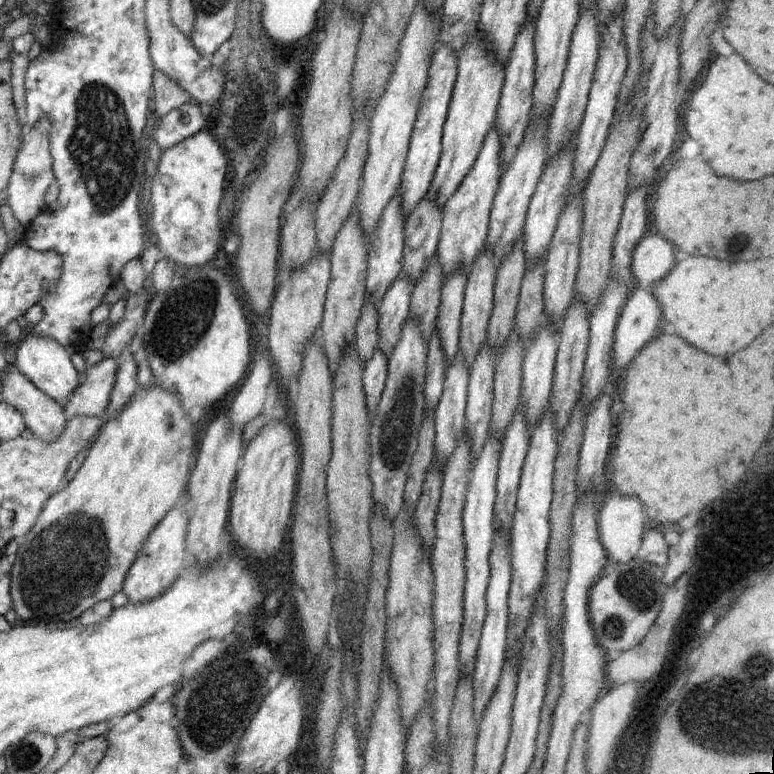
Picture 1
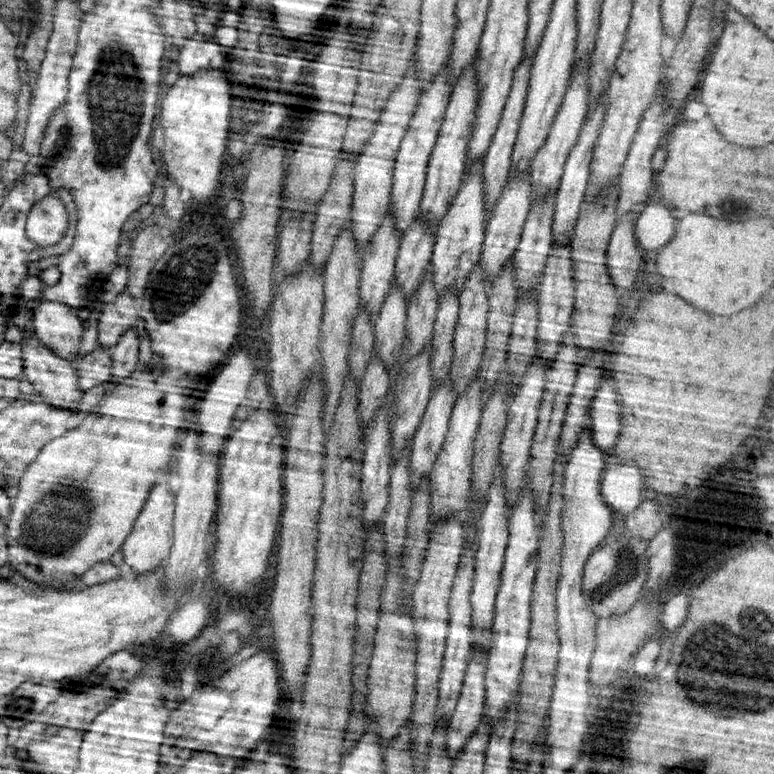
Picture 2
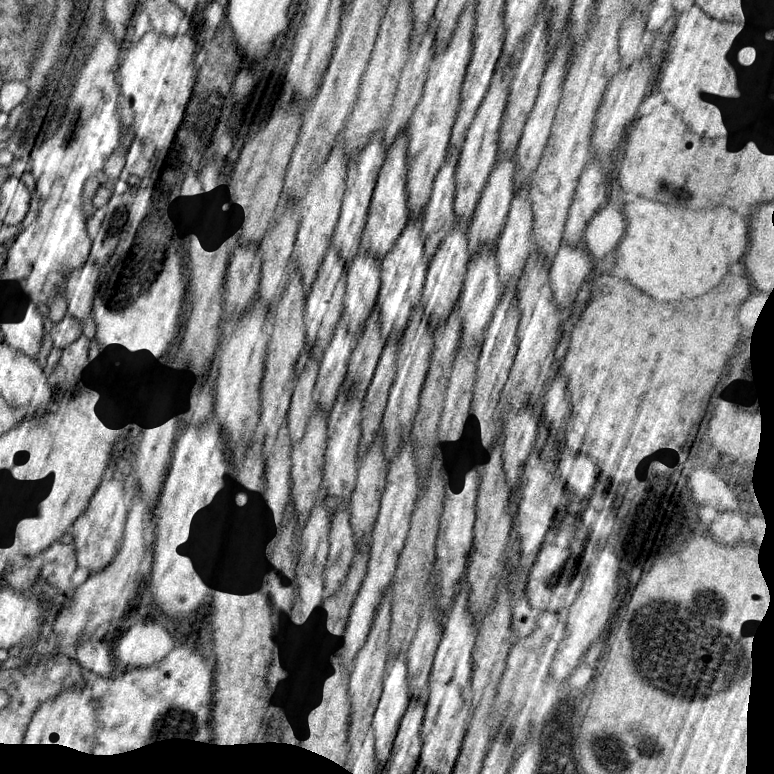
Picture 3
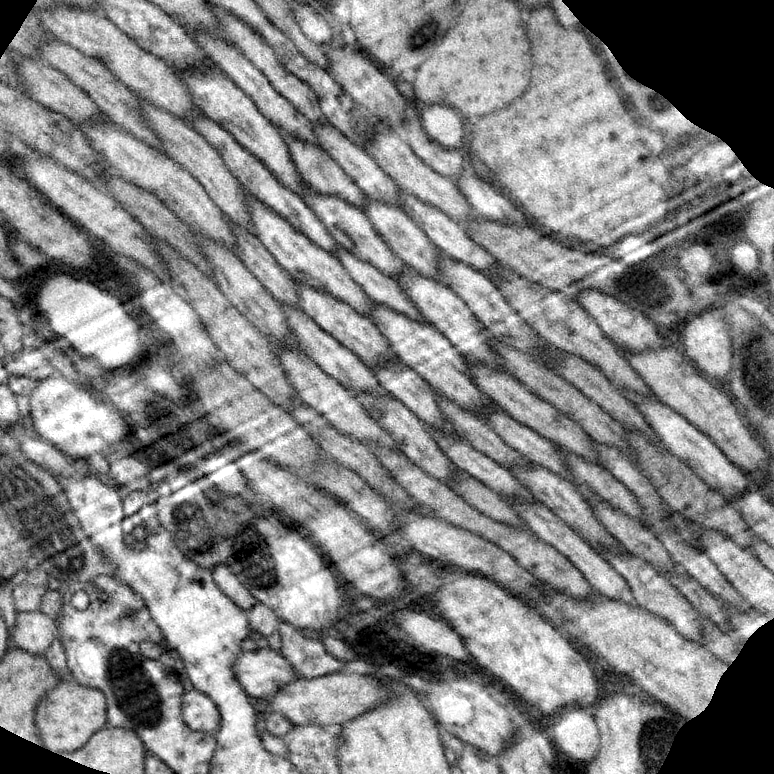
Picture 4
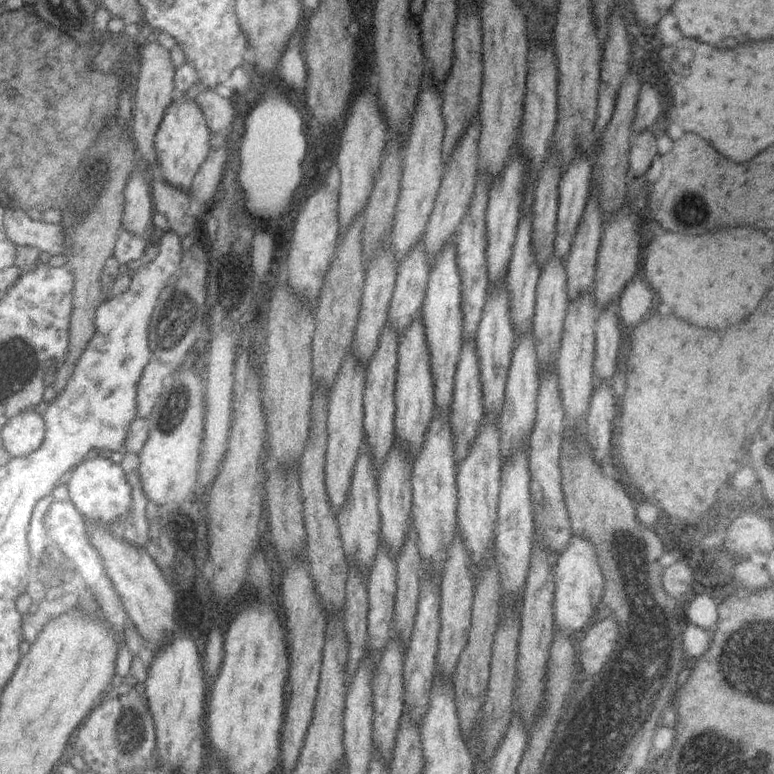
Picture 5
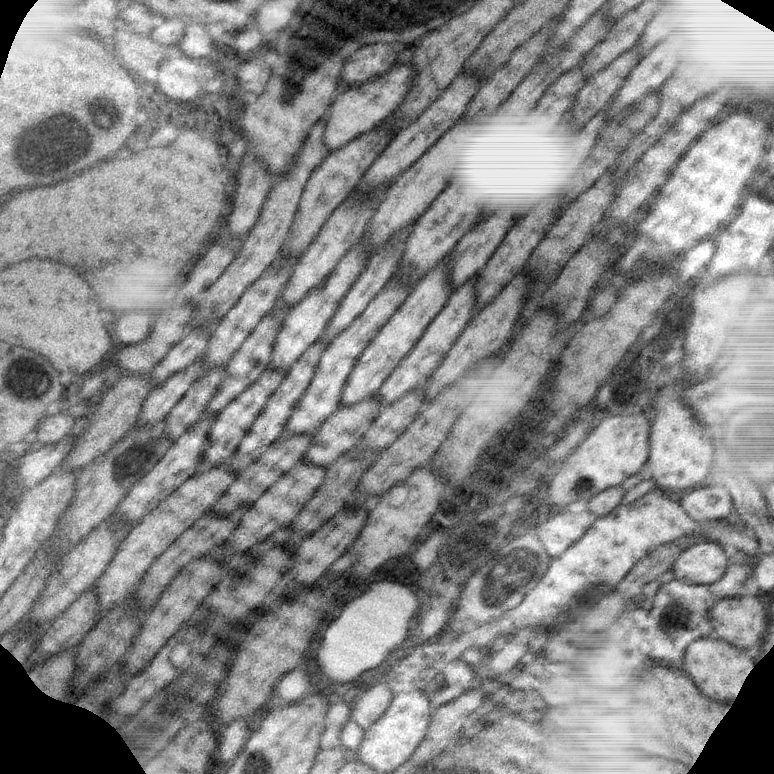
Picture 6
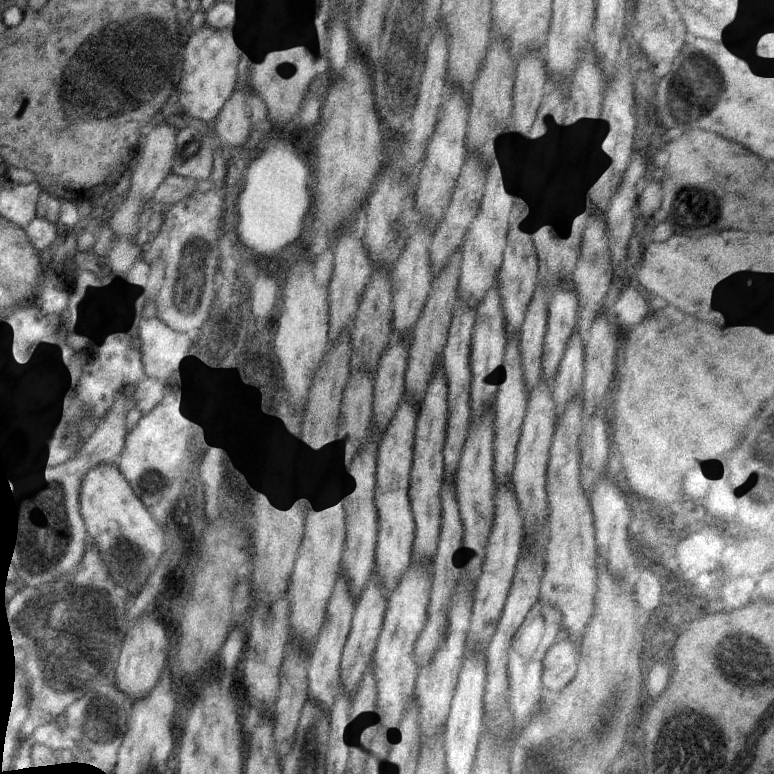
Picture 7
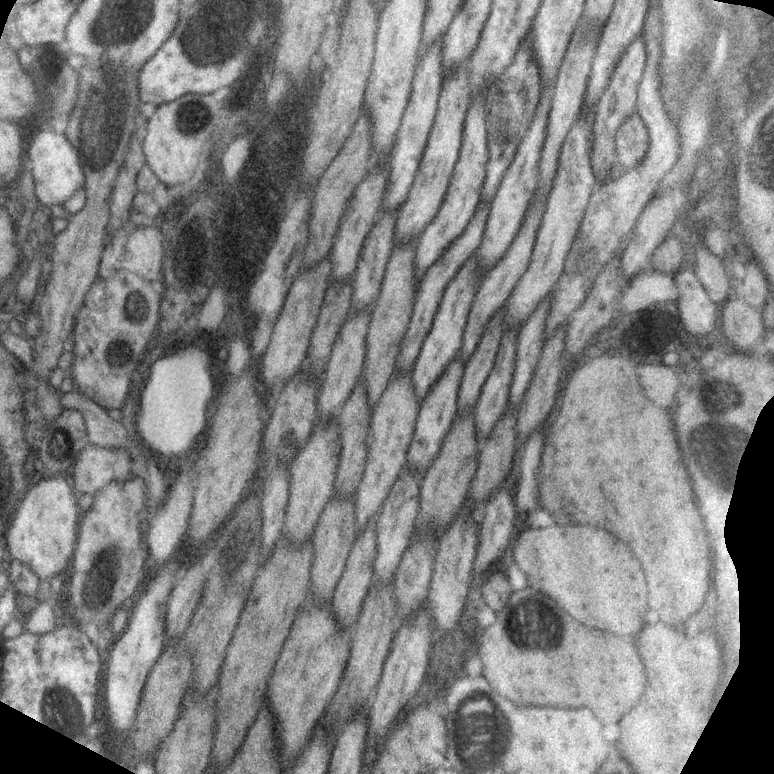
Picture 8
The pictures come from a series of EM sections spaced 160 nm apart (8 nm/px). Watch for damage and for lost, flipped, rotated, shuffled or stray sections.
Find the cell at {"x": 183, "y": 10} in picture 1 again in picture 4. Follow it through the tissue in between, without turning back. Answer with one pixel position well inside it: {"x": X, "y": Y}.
{"x": 31, "y": 362}

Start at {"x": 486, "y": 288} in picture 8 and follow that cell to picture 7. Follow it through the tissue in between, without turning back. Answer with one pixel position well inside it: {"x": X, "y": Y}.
{"x": 511, "y": 402}

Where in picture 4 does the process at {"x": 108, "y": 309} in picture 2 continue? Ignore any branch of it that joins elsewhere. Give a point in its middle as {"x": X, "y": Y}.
{"x": 224, "y": 575}

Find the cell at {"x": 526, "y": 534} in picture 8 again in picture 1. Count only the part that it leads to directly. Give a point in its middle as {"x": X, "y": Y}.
{"x": 719, "y": 307}

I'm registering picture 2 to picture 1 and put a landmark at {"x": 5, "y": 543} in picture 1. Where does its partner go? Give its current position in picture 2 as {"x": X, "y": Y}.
{"x": 4, "y": 482}

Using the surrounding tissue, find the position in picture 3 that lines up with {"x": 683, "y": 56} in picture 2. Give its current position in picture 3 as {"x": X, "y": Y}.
{"x": 645, "y": 45}

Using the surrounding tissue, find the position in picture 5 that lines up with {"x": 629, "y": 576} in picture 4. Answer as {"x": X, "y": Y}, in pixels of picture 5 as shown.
{"x": 379, "y": 707}

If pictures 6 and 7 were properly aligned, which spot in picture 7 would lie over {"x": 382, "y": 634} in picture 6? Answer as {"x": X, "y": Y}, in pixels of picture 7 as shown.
{"x": 265, "y": 172}

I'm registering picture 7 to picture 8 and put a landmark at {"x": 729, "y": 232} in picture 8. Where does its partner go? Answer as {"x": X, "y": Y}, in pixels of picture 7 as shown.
{"x": 677, "y": 641}

